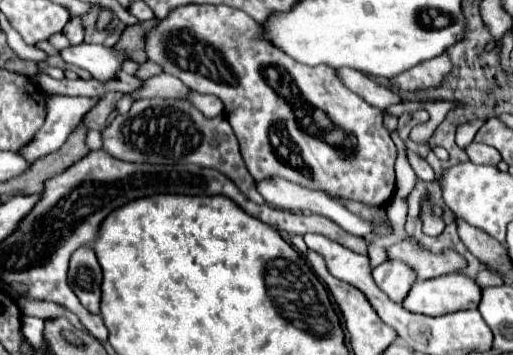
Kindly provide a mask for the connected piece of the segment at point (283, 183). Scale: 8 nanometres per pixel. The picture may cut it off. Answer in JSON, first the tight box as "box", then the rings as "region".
{"box":[258,178,374,238],"region":[[[268,178],[266,182],[258,182],[258,192],[264,196],[268,204],[274,204],[282,210],[310,210],[314,214],[322,214],[342,226],[346,232],[366,238],[374,234],[374,224],[364,220],[362,216],[350,212],[340,202],[332,200],[330,196],[314,190],[306,190],[298,184],[292,184],[284,178]]]}

